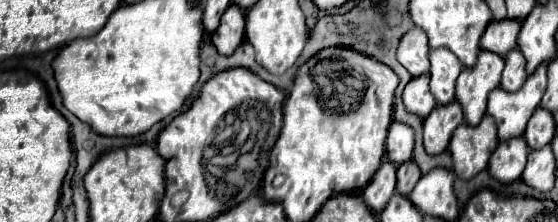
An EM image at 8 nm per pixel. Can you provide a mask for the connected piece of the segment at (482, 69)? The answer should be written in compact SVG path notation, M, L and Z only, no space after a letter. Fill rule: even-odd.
M481 52L473 68L463 68L457 78L457 102L463 108L465 122L477 126L487 110L487 96L501 82L503 58L493 52Z

